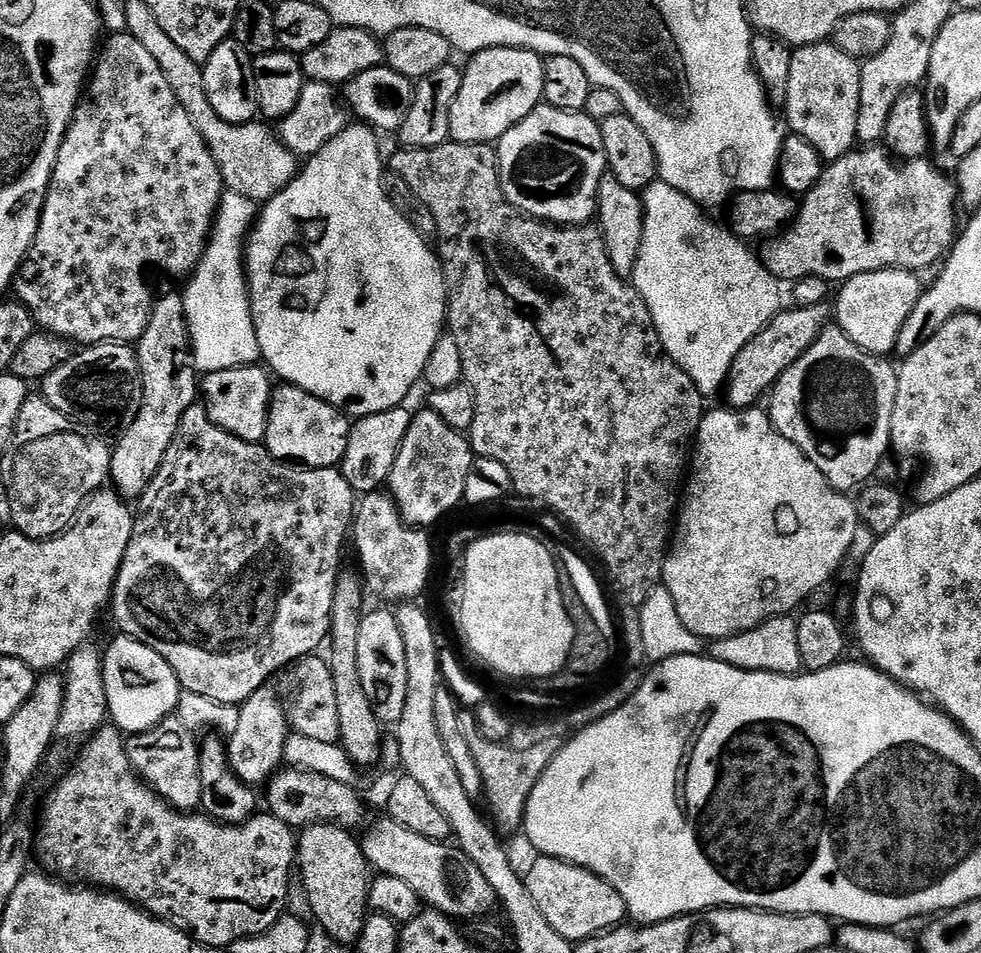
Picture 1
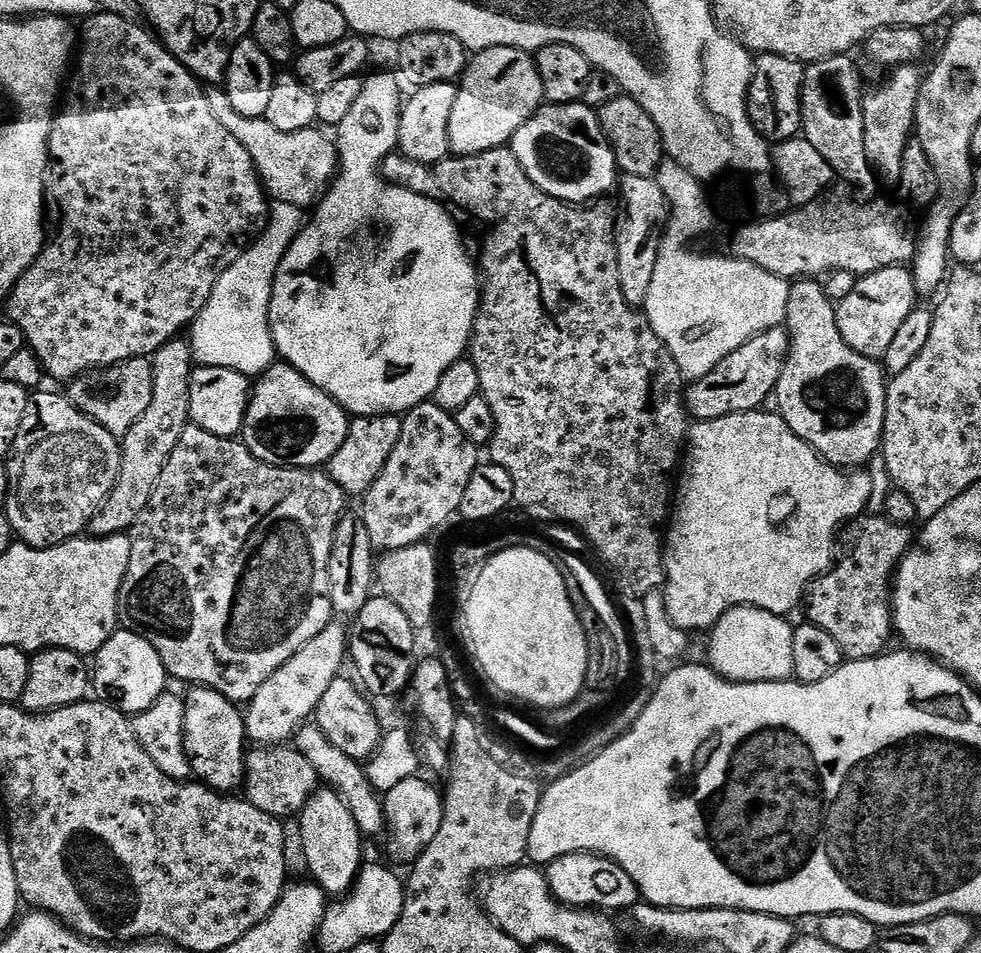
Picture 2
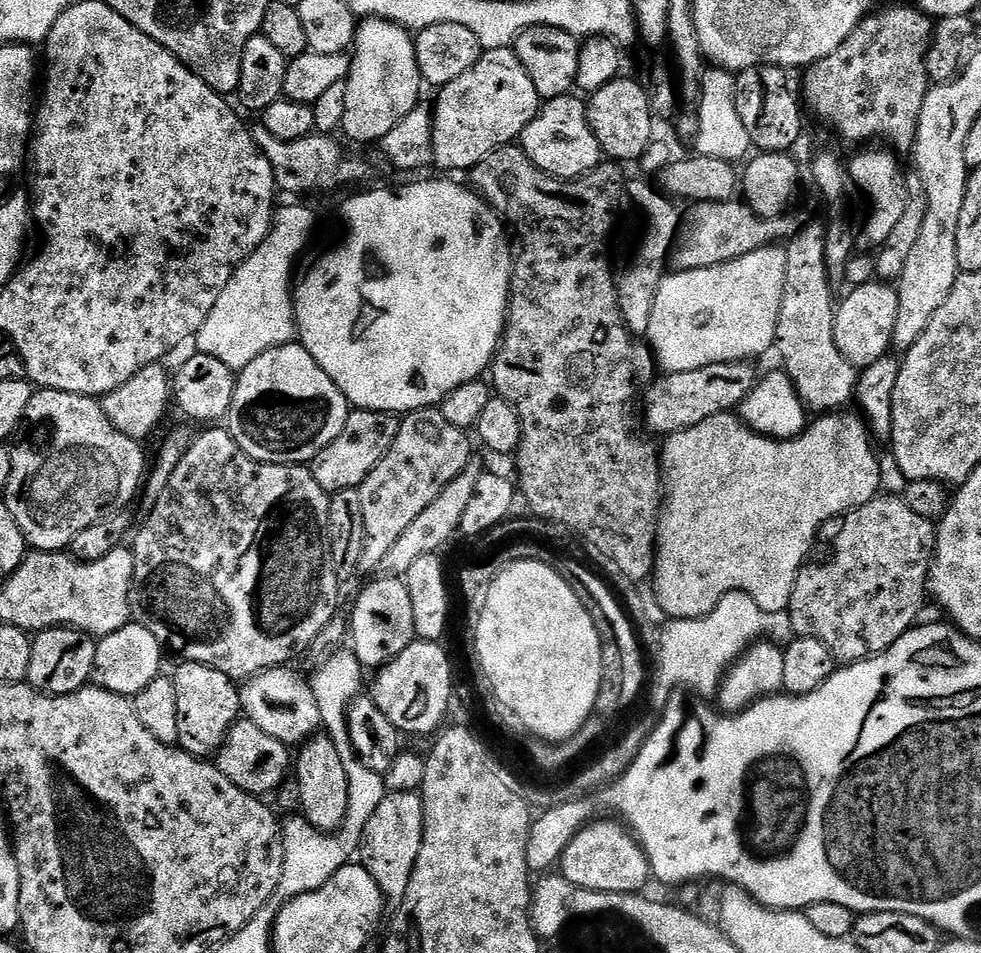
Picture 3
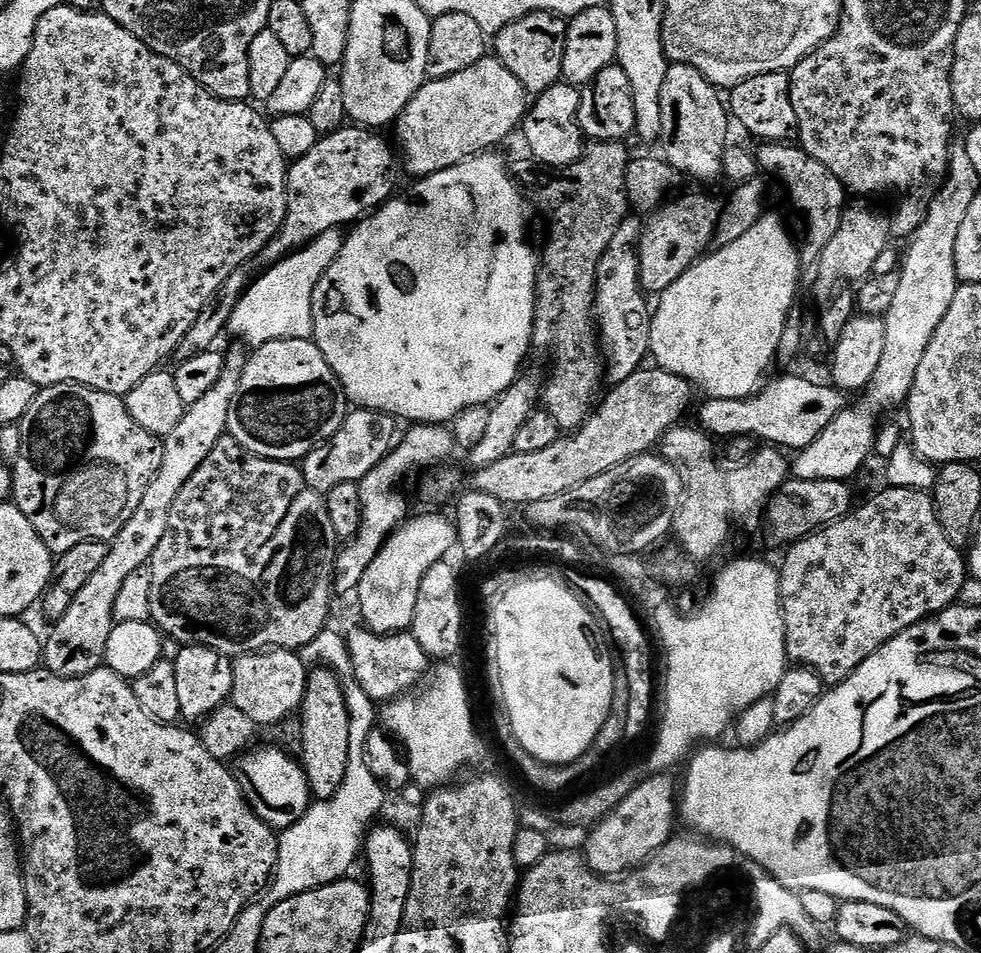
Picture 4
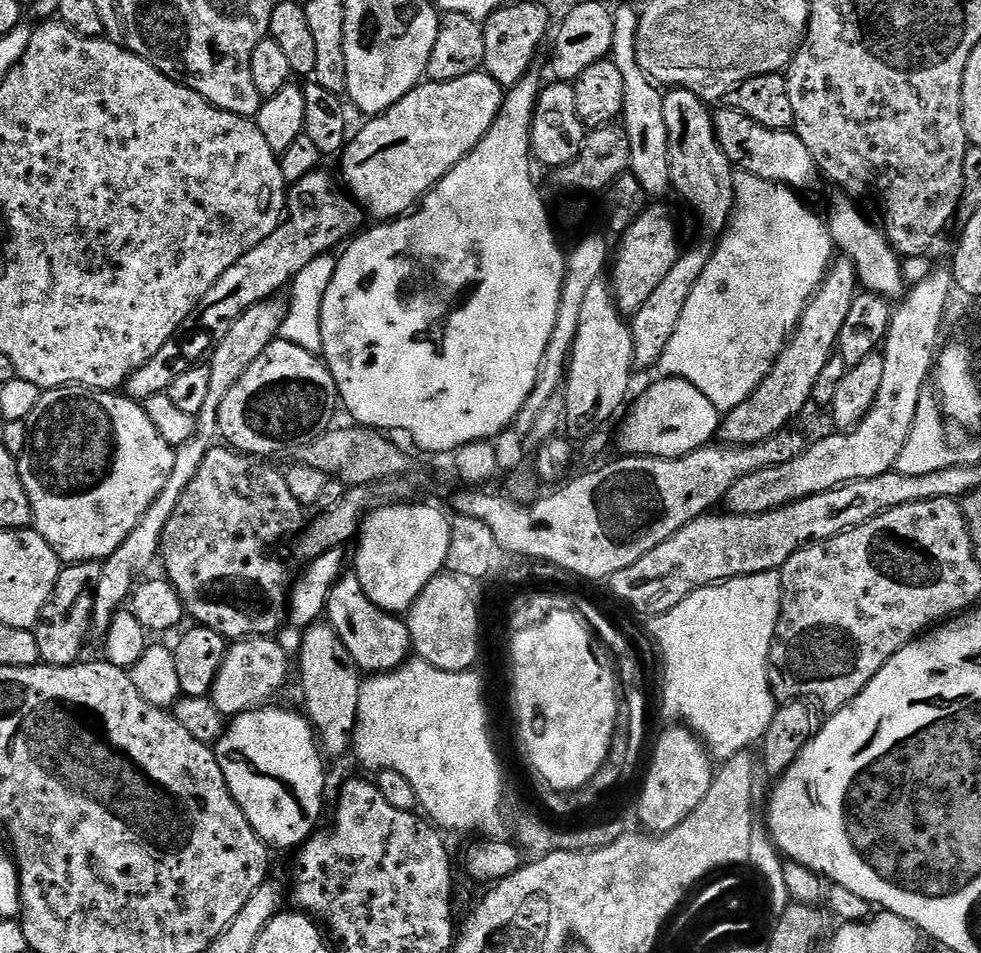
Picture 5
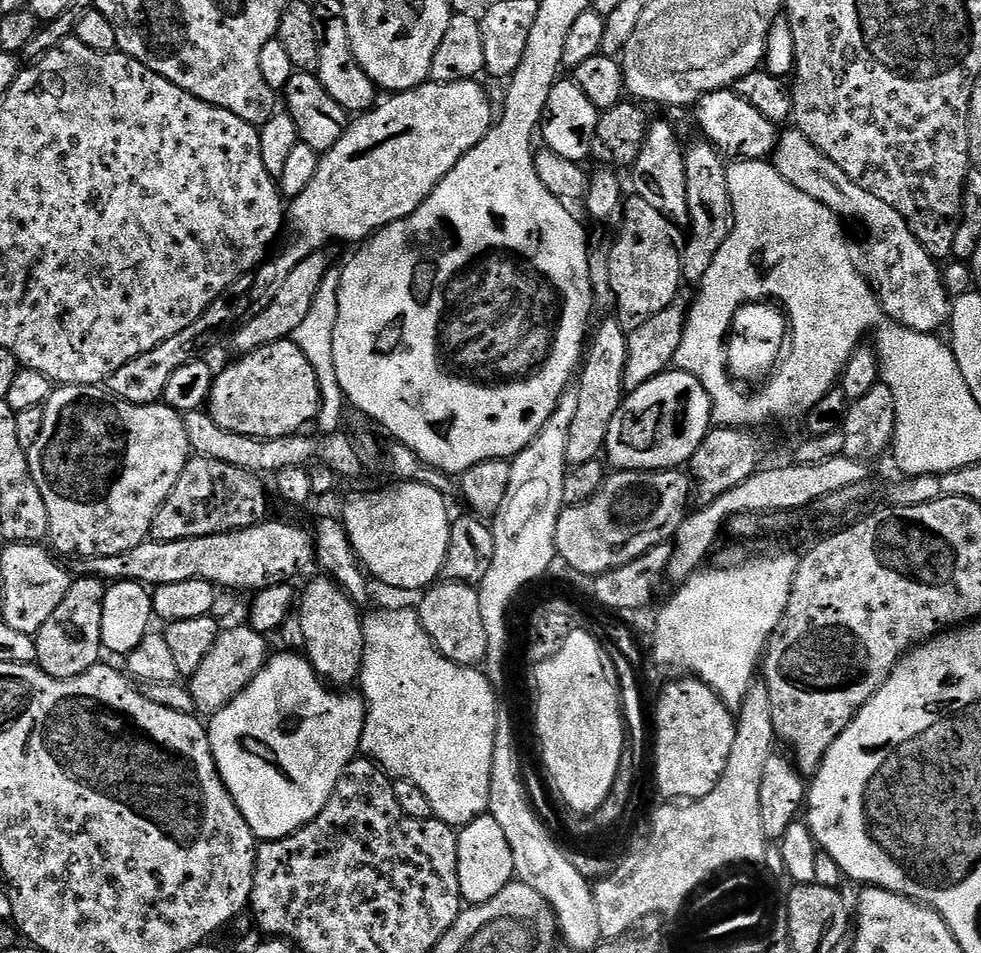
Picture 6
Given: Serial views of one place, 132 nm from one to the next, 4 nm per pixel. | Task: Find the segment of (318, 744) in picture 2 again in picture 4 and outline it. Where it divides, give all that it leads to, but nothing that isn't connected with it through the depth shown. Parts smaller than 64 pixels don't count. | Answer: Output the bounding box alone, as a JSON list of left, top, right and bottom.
[231,650,309,726]

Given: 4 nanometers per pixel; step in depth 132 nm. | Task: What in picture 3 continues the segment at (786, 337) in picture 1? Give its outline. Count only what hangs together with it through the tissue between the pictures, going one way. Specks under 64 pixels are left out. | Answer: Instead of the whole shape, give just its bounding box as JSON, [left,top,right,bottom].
[642,360,758,438]

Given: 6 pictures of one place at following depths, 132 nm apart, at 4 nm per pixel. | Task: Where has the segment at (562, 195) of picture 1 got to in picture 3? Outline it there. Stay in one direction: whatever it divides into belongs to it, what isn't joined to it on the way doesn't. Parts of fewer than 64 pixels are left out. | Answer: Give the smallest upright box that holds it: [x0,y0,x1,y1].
[518,94,602,180]

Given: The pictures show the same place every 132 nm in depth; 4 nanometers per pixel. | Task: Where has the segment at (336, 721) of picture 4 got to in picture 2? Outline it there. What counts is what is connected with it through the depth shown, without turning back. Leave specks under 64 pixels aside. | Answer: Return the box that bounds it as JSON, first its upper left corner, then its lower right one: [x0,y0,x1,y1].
[298,786,365,898]

